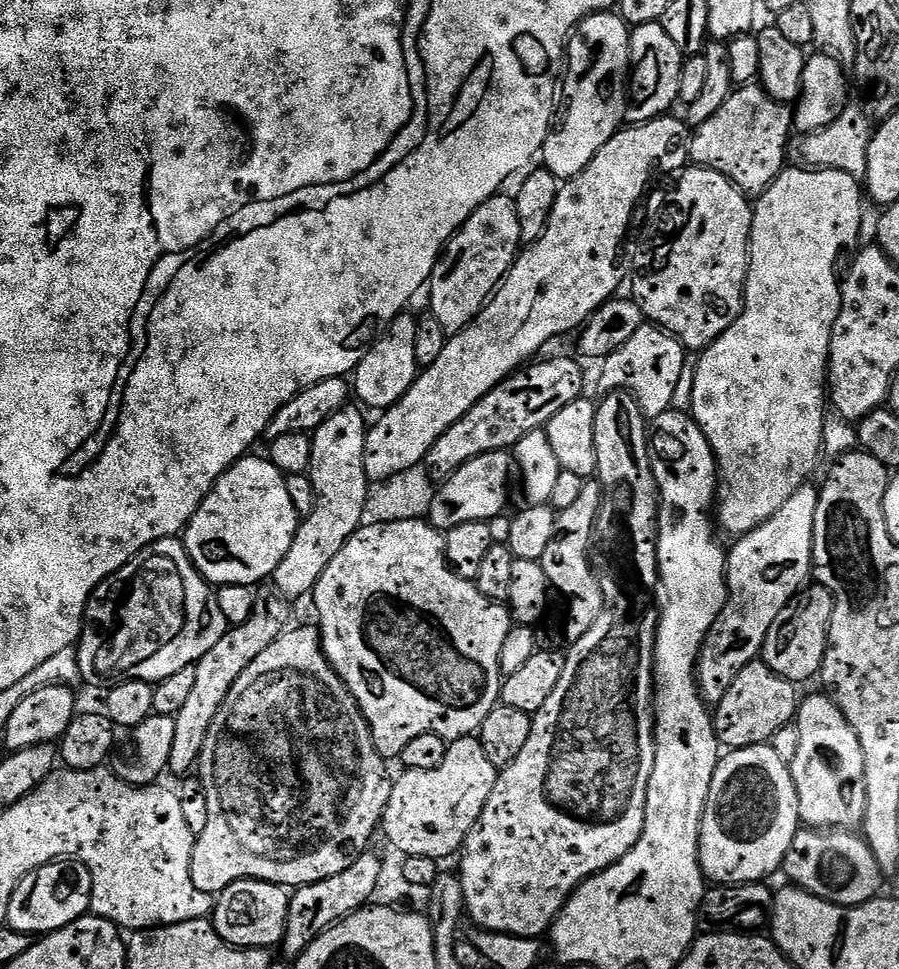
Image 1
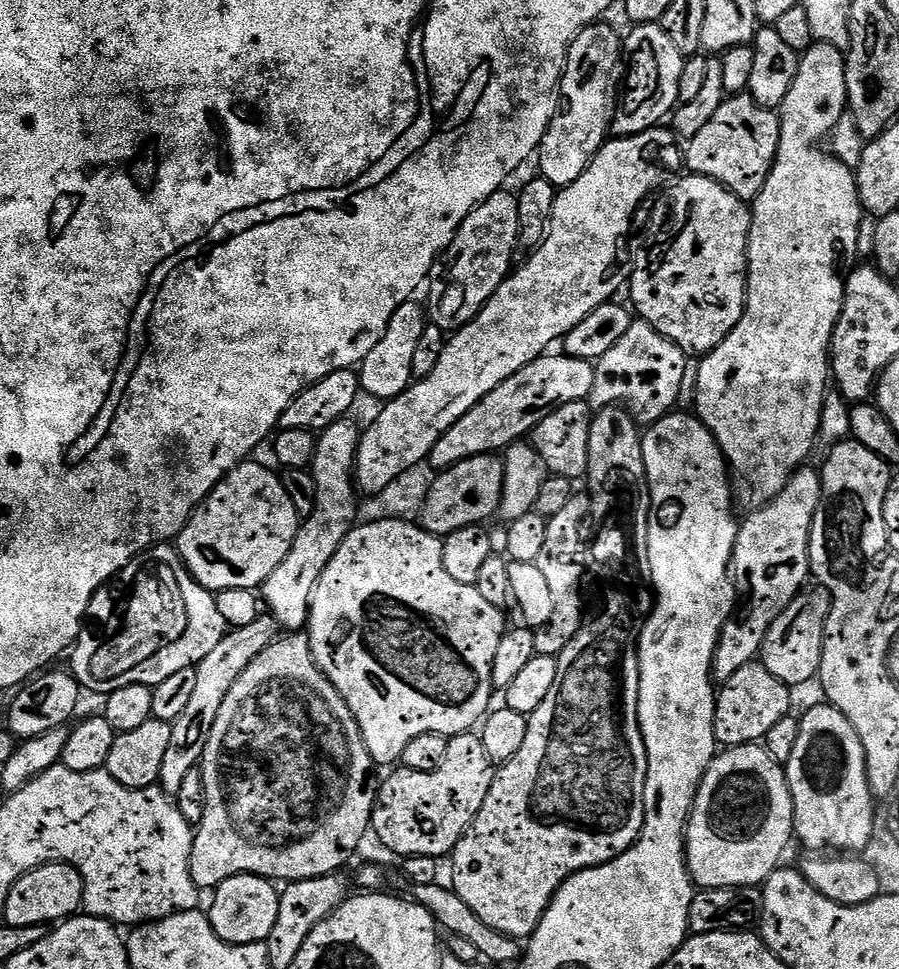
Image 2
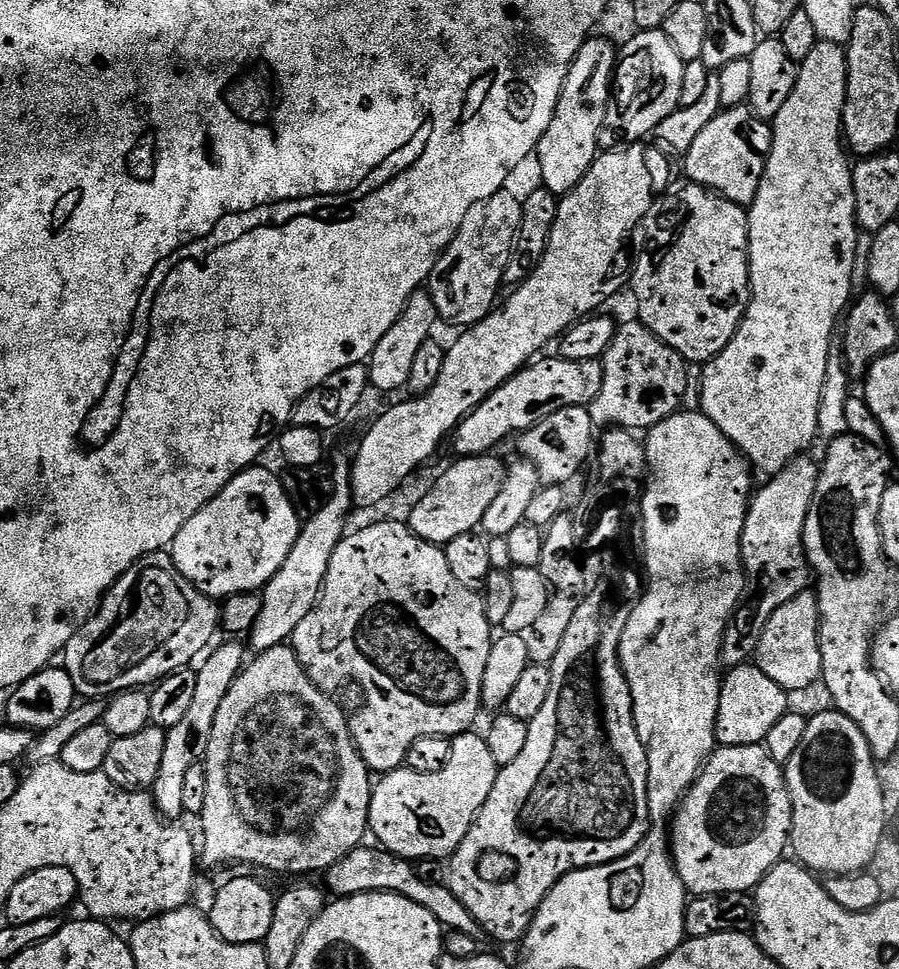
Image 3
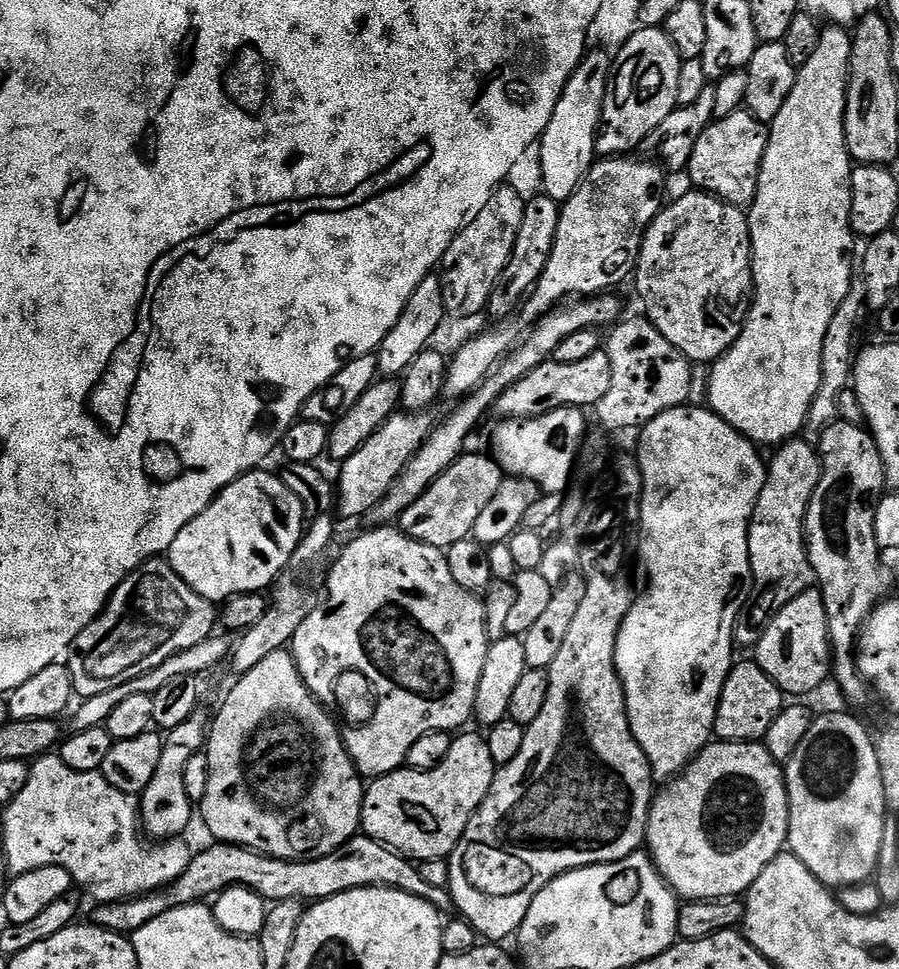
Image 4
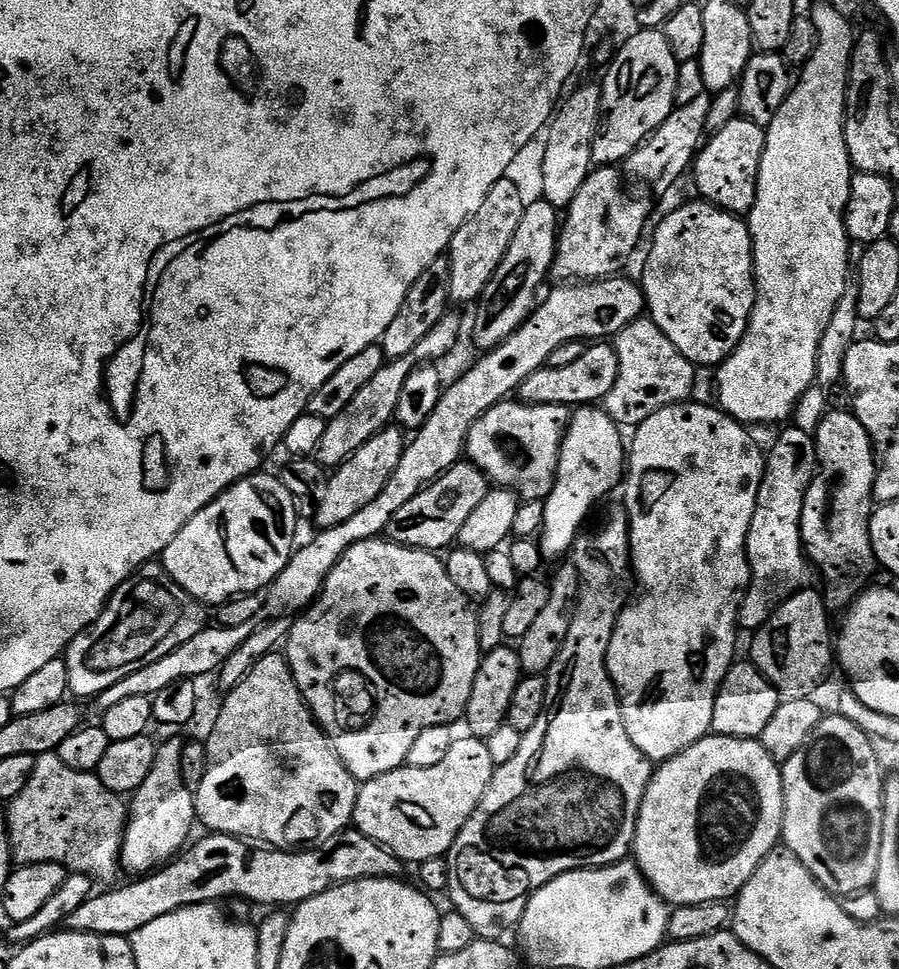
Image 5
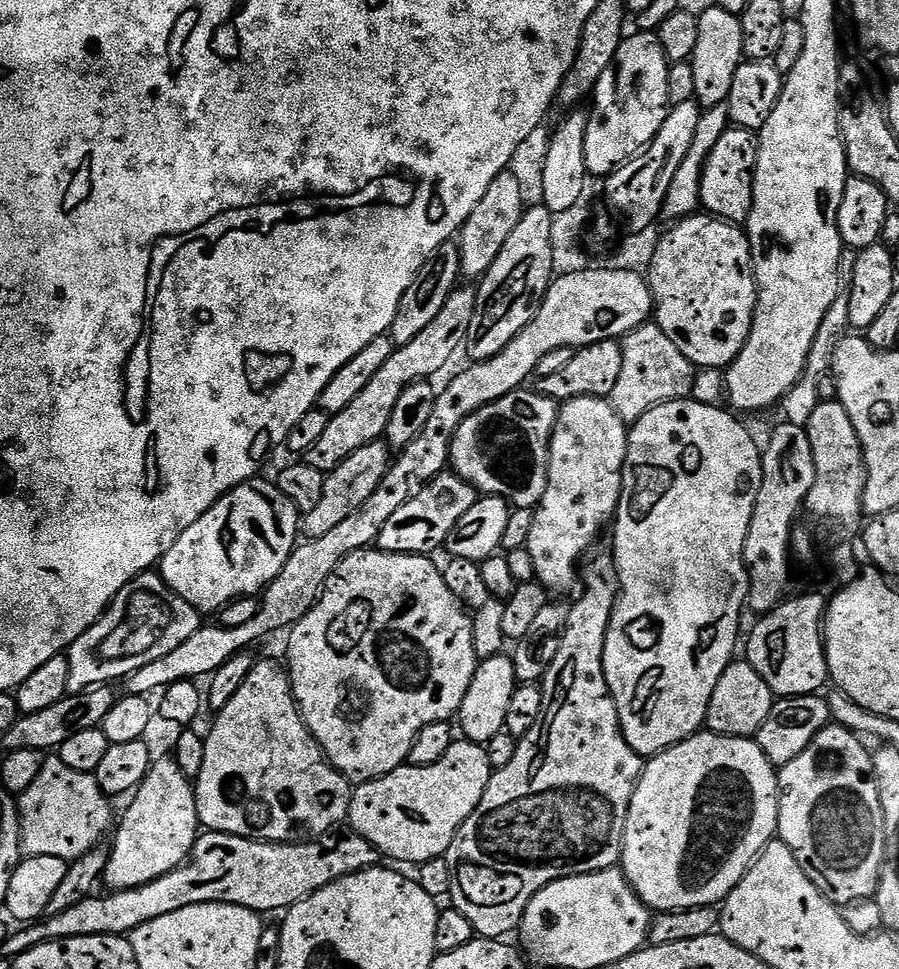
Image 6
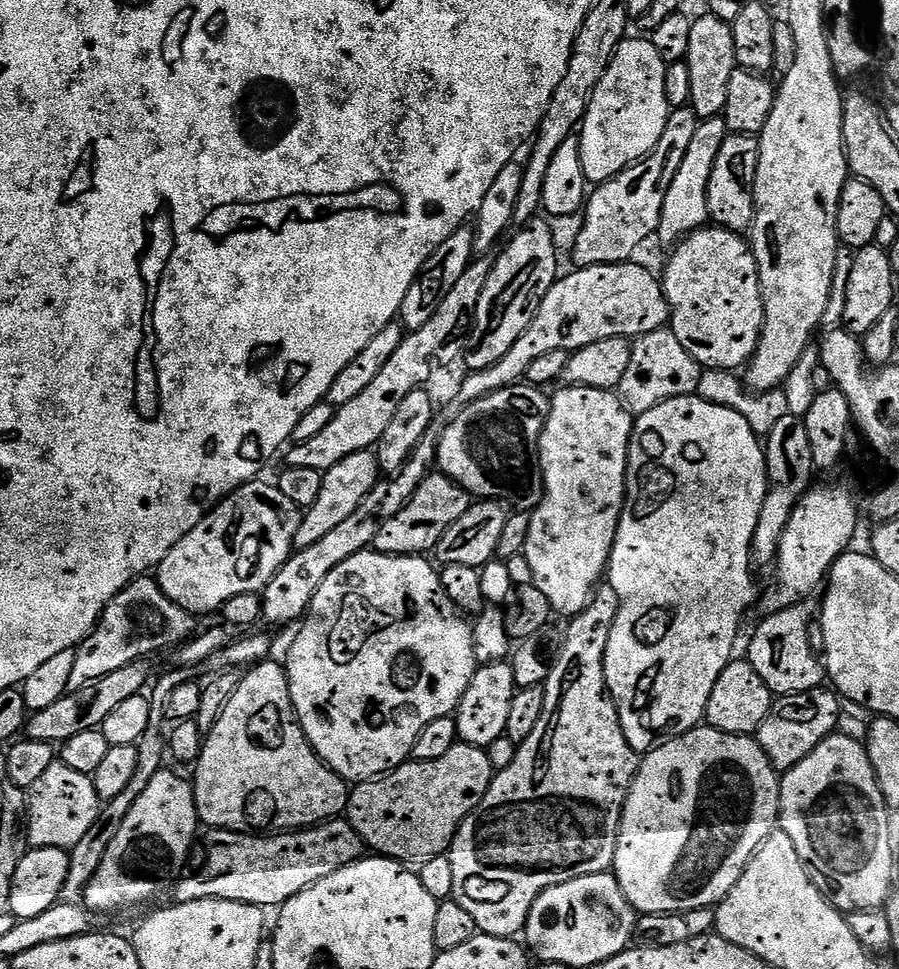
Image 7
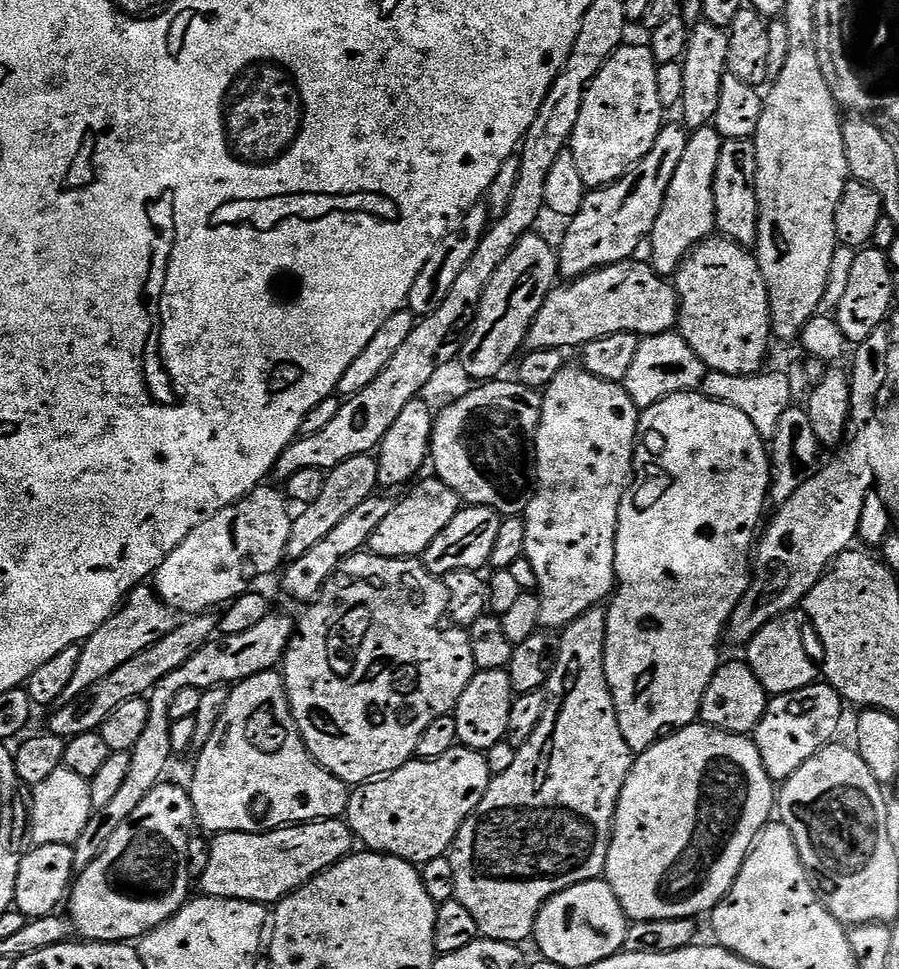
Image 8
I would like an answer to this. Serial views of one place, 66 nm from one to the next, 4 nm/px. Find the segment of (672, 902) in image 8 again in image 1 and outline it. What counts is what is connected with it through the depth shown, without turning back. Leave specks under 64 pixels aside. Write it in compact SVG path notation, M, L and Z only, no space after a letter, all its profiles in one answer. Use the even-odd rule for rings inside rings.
M771 743L729 751L721 755L720 764L710 782L710 794L706 798L700 827L700 868L713 885L767 881L771 872L781 871L786 854L801 828L798 794L791 767L774 754Z

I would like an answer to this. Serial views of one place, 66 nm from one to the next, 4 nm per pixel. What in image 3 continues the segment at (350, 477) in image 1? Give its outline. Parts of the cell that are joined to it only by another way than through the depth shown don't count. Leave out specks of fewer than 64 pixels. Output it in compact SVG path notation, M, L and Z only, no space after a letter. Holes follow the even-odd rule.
M338 457L332 464L332 497L330 497L329 500L327 497L327 499L321 503L317 512L311 513L311 515L303 521L298 538L294 542L294 546L290 550L286 562L282 562L279 570L276 571L276 573L268 579L267 584L264 585L262 589L262 614L258 614L258 622L254 622L250 633L251 639L256 639L252 644L253 653L259 654L271 648L277 648L280 644L288 644L292 639L294 630L298 630L302 618L306 618L316 608L316 602L320 598L320 589L324 586L324 579L330 566L330 558L346 535L345 521L354 509L352 503L352 488L350 485L351 475L352 465L349 457Z

